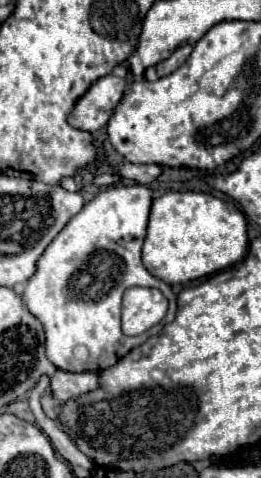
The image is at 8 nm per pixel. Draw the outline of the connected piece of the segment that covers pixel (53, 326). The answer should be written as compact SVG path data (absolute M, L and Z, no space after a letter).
M114 184L84 204L82 212L78 212L64 226L64 230L40 256L38 270L28 280L22 300L26 308L44 324L46 356L56 368L66 372L100 372L114 366L118 358L156 334L156 330L152 330L140 336L128 336L126 342L120 330L120 302L124 290L130 286L150 286L162 290L170 304L162 326L174 320L176 294L166 282L154 278L144 268L140 258L152 206L150 202L152 190L148 186Z

